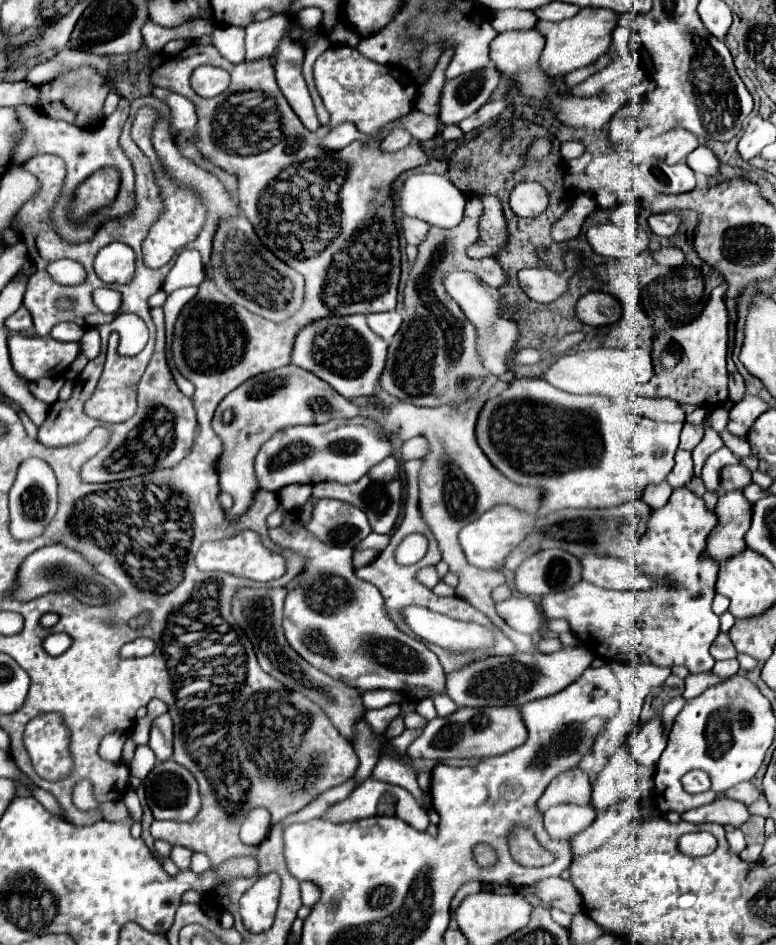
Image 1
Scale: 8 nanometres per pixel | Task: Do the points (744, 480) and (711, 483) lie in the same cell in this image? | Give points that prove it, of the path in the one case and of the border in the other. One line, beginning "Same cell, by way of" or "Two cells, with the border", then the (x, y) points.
Two cells, with the border (719, 489), (720, 470), (724, 466), (738, 464), (738, 462), (740, 462)

